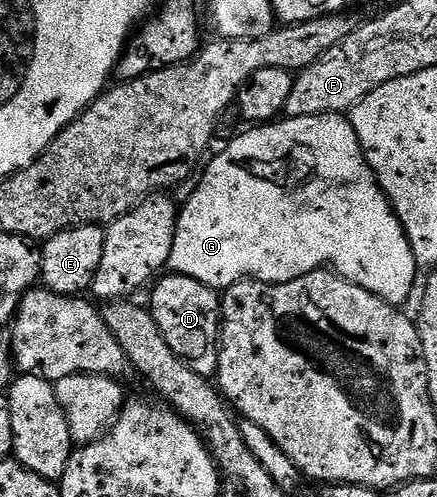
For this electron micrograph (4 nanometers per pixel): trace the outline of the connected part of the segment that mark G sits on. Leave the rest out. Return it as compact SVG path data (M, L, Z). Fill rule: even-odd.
M332 113L329 115L310 115L309 117L297 117L289 119L280 118L266 125L255 125L244 135L239 135L211 164L203 176L198 176L199 184L195 192L187 199L187 204L182 204L179 213L179 224L175 230L173 241L173 253L169 257L167 267L174 274L193 277L201 281L207 287L226 289L235 283L244 281L258 281L264 283L288 283L294 279L300 279L311 271L331 268L336 275L347 279L350 283L357 284L361 289L381 297L387 303L403 305L403 302L411 295L415 287L415 274L421 271L418 263L415 262L415 254L409 243L409 237L395 210L391 208L387 195L381 189L373 169L368 165L367 159L363 156L363 150L359 144L357 133L353 129L350 118L343 113Z

